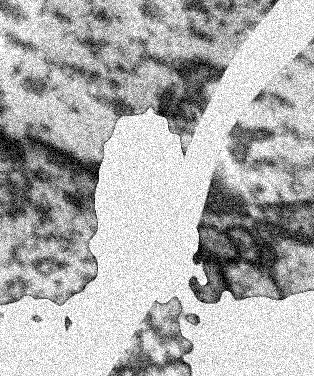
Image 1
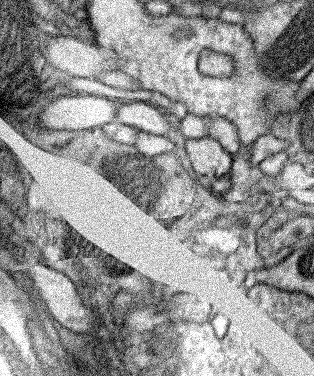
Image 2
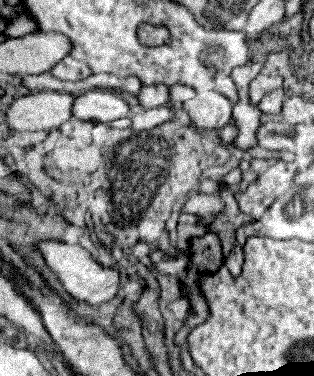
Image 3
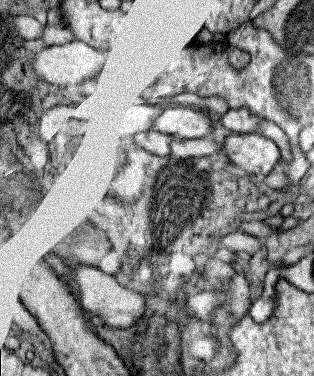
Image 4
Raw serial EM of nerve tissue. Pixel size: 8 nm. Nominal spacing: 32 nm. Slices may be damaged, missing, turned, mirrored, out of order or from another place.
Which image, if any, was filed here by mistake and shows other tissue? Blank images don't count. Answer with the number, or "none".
1

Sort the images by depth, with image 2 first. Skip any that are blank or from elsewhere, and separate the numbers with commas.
2, 3, 4

